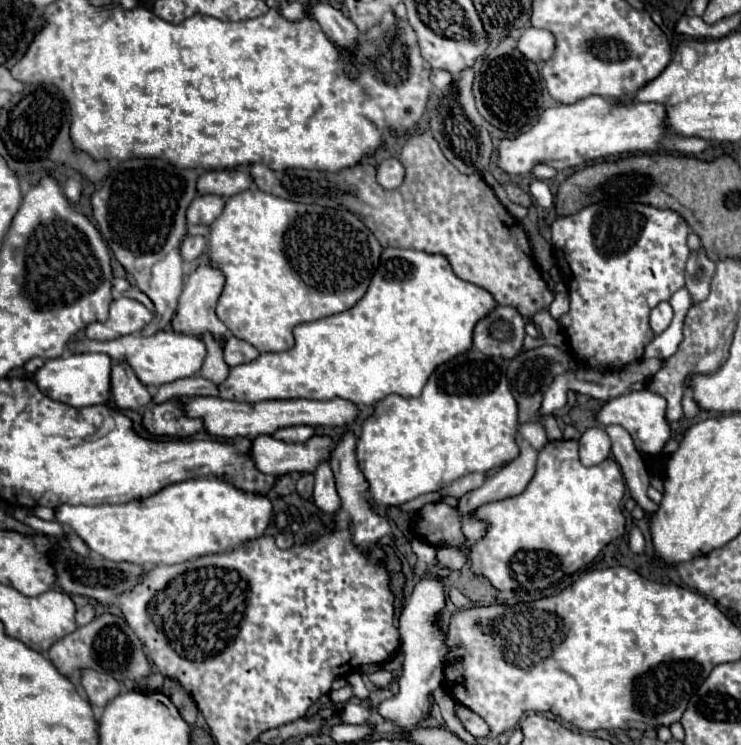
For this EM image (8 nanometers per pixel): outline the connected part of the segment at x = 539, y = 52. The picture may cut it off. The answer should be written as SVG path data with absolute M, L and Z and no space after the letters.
M530 26L518 38L518 50L526 60L544 62L554 52L554 36L548 30L538 30Z

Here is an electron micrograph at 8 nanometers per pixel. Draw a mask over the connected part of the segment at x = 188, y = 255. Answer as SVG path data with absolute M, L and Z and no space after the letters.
M188 236L188 238L184 238L182 248L180 248L180 254L182 254L184 262L194 262L204 252L206 252L206 240L202 236Z

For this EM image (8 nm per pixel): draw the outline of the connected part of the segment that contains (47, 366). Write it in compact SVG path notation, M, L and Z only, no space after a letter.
M70 354L46 360L40 370L36 370L34 380L36 386L46 394L48 398L68 404L68 406L94 406L94 404L106 404L110 400L110 366L112 360L106 354Z

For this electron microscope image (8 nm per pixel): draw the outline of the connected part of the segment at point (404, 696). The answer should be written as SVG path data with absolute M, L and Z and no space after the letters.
M422 578L408 602L404 604L404 610L398 618L398 628L400 628L400 642L402 642L402 652L404 652L404 668L402 668L402 678L400 682L400 692L392 696L390 700L384 700L378 704L378 714L386 720L396 722L402 728L414 728L420 718L424 718L430 712L430 694L442 684L444 678L444 654L446 646L442 644L444 634L442 630L436 628L436 618L438 612L444 608L444 588L442 580L438 578Z

